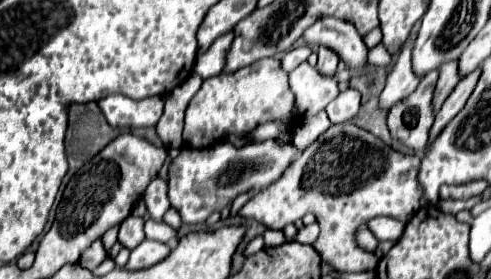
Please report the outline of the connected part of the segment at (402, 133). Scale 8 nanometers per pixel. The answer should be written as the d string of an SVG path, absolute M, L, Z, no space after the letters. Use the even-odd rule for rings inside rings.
M439 70L425 74L417 90L387 114L387 124L393 138L399 138L413 150L427 148L427 134L433 122L431 96L439 78Z

